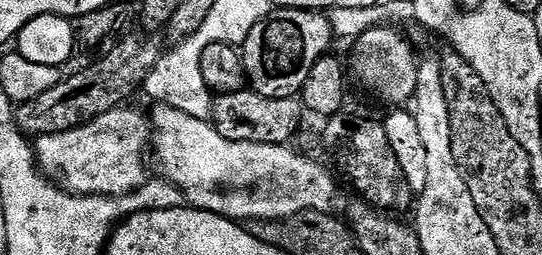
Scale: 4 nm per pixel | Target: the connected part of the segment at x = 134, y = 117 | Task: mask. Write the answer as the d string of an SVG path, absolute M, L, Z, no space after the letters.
M120 106L73 130L38 137L33 147L40 172L60 188L76 196L125 198L148 180L147 160L149 164L152 144L150 119L134 112L131 106Z

